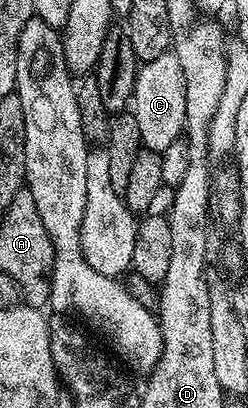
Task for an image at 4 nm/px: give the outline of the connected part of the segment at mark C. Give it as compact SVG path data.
M176 52L159 55L159 59L144 62L138 68L131 110L131 121L138 129L141 144L155 154L162 155L182 134L185 127L185 76L179 67Z

